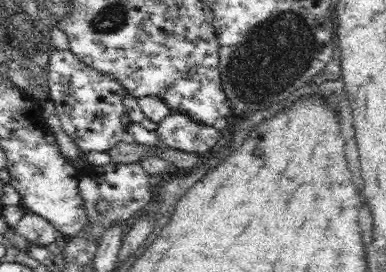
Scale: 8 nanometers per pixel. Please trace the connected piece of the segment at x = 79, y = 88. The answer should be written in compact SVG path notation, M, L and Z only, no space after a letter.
M70 48L69 50L54 49L49 51L48 64L41 67L41 70L47 80L46 88L49 89L49 98L54 101L58 116L62 121L62 127L82 153L106 152L120 141L129 140L125 126L122 125L120 119L125 113L123 100L127 95L127 90L114 77L98 72L92 66L84 64L82 60L74 56Z

